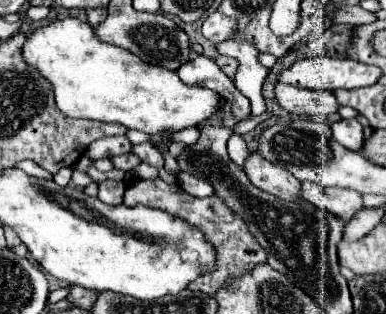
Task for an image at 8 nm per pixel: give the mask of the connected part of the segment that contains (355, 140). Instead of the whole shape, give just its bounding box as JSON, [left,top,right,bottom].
[330,120,362,150]

